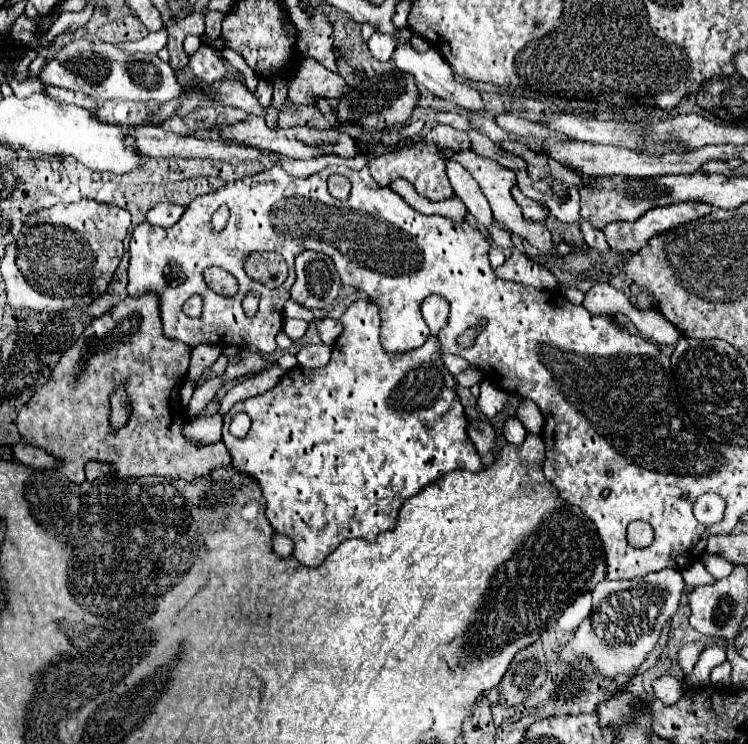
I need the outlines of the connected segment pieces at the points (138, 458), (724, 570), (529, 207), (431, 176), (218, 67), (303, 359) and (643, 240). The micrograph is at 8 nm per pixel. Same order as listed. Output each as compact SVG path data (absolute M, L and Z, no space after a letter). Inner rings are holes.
M154 291L142 297L126 297L112 311L94 319L80 335L78 343L74 343L58 361L52 371L50 381L20 409L16 425L20 435L36 447L42 447L50 455L62 459L60 473L70 477L72 483L84 483L84 465L88 461L102 461L116 467L114 477L144 477L144 475L160 475L168 479L188 479L194 481L198 477L210 475L218 467L230 467L232 457L222 441L194 447L182 435L182 425L186 423L186 413L180 403L180 385L186 379L188 363L190 363L190 347L182 341L168 339L162 333L160 321L160 301ZM126 383L126 393L132 401L132 415L124 429L110 429L110 403L108 395Z
M706 552L702 563L706 567L707 571L716 577L716 579L722 579L722 577L728 577L732 573L732 565L728 561L724 561L720 555L711 554Z
M516 185L512 187L511 194L514 197L514 201L520 205L525 219L530 219L530 221L544 221L548 217L548 211L538 201L532 201L532 199L524 197L522 191Z
M436 125L428 131L428 135L422 135L416 143L404 145L400 149L394 149L390 153L382 155L382 161L372 159L372 177L376 179L378 185L388 187L392 179L408 179L416 191L430 199L430 201L444 201L444 199L452 199L454 191L450 187L450 181L446 177L446 167L444 167L444 159L440 157L444 153L444 149L472 149L472 141L464 131L456 131L448 125Z
M202 45L194 55L190 55L188 67L176 73L176 79L180 85L186 85L188 79L192 77L196 77L202 83L214 83L216 79L224 79L226 77L224 59L214 49Z
M320 343L320 345L306 345L296 354L298 366L306 369L318 369L324 367L330 361L330 347Z
M678 203L668 207L656 207L646 211L638 221L610 223L602 231L608 245L622 255L634 255L648 245L652 235L670 231L682 223L690 223L698 217L708 215L712 209L706 203Z

